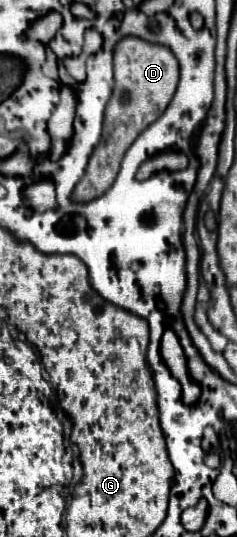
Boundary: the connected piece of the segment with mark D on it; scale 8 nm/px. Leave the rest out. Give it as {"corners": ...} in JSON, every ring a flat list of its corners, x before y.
{"corners":[[122,37,114,47,114,91,106,105,106,117,104,117,104,139,94,149,92,159,86,167,84,177,74,187,72,199,76,203,92,201,100,195,104,195,120,169,120,161,126,153,126,149,134,143,134,139,150,125,154,123,164,109,168,107,174,91,178,85,178,61,174,53,158,43,148,43,140,37]]}

